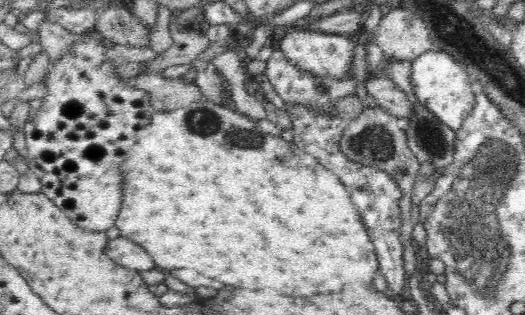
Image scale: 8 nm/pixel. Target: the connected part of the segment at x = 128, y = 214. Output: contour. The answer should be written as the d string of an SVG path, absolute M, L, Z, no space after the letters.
M202 100L173 111L157 111L151 117L151 123L147 125L147 133L143 137L137 137L133 153L122 166L122 171L124 172L123 201L114 226L119 229L119 236L130 239L145 249L159 270L168 272L171 269L191 267L225 285L245 287L245 289L277 289L285 295L295 295L295 297L339 293L343 287L349 286L347 283L371 287L375 273L380 271L377 252L369 240L359 208L351 201L351 194L345 189L341 180L305 150L297 147L293 141L265 133L257 125L257 121L239 113L233 107L223 107Z

